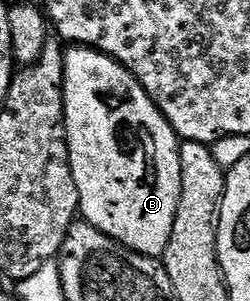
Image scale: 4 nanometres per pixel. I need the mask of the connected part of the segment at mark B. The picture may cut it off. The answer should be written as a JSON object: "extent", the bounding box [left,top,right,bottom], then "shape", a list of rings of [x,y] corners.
{"extent":[62,46,182,257],"shape":[[[70,46],[65,53],[62,97],[66,107],[66,141],[81,219],[131,252],[165,257],[182,189],[178,153],[180,138],[154,105],[144,86],[140,86],[140,82],[120,62],[95,48]]]}

